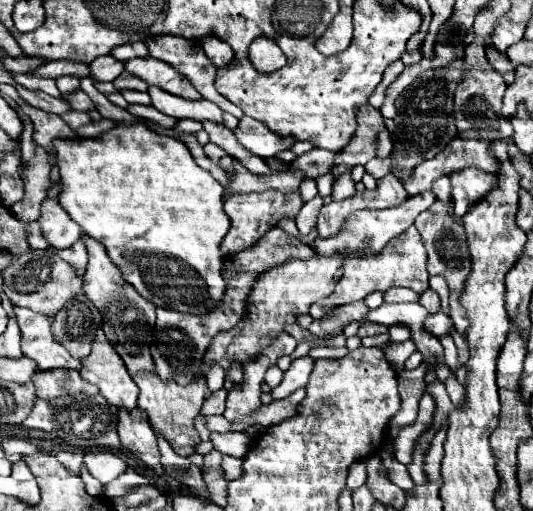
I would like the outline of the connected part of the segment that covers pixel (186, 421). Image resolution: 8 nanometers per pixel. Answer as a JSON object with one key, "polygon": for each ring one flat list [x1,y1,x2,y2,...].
{"polygon":[[145,372,145,374,135,374,133,376,135,384,139,386,139,402,137,406,143,408,149,416,149,422,155,430,159,430,167,442,171,444,171,448,177,452,177,454,183,454,183,456,189,456,193,454,193,446,199,444,199,436,197,436,197,430,193,428,193,418,199,414,201,410,201,404,205,400,205,396,209,394,209,388,207,388,207,382,205,382,205,376,197,376,189,386,179,386,177,382,173,380,167,380,163,382,161,378,157,378,157,372]]}

